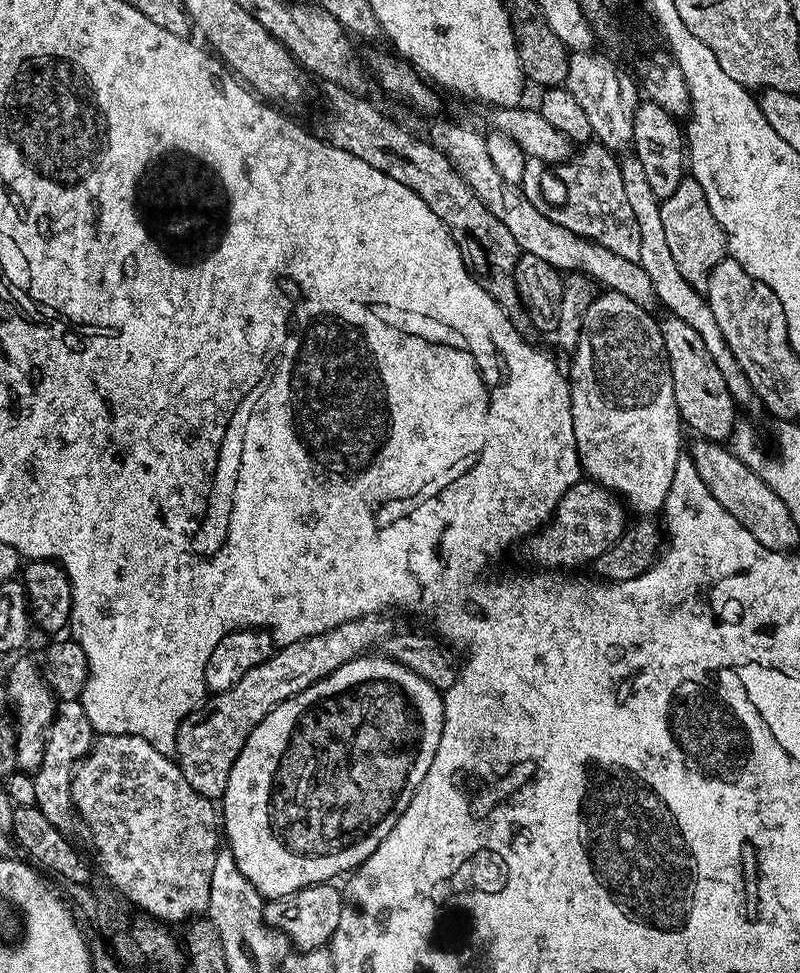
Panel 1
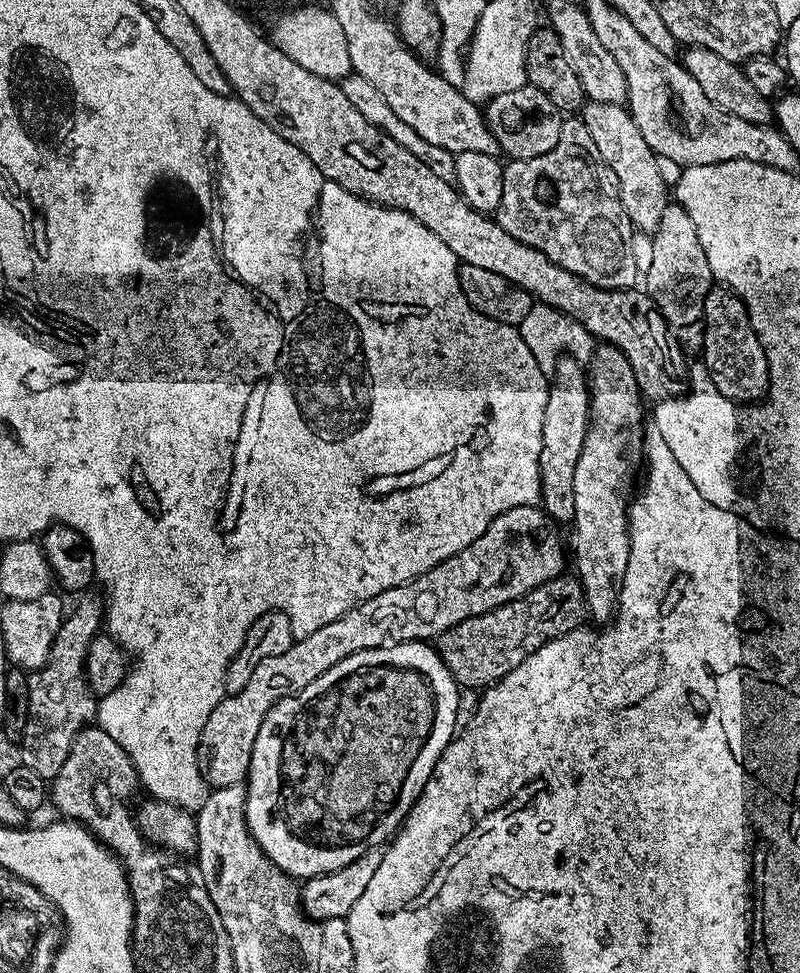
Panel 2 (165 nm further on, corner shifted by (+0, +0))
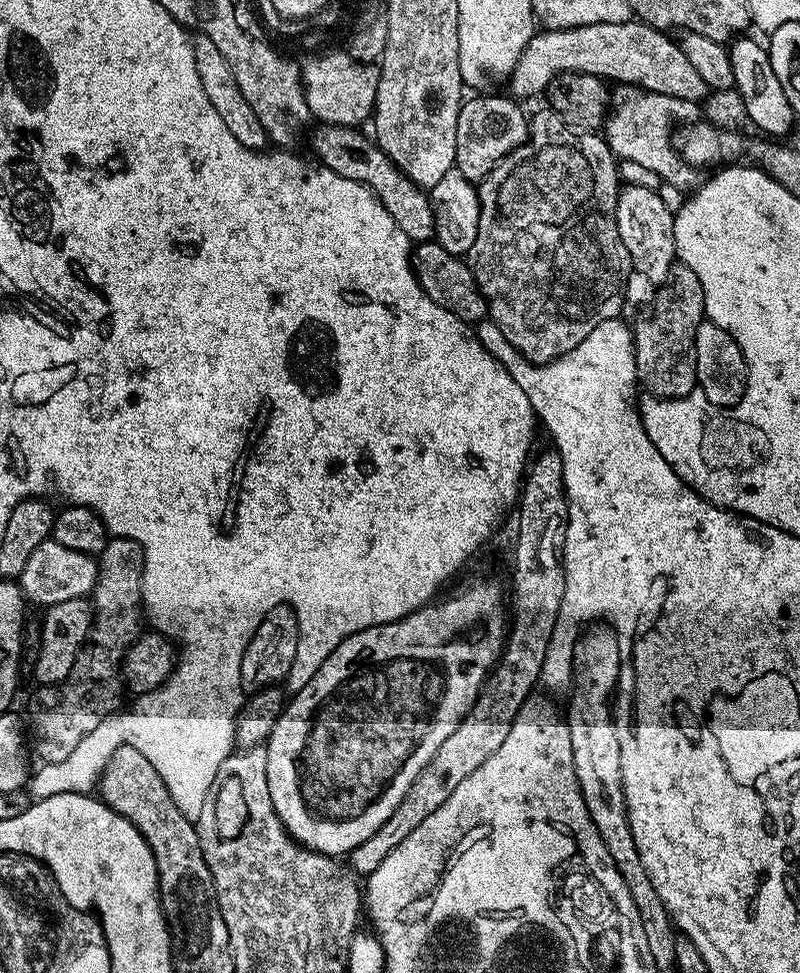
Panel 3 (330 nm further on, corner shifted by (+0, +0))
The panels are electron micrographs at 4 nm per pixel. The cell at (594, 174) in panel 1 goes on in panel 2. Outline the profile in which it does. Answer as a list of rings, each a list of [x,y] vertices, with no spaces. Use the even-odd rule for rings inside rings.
[[[565,119],[558,146],[554,146],[550,154],[504,164],[502,202],[494,219],[502,226],[502,230],[506,230],[506,234],[526,246],[537,248],[539,252],[546,254],[548,260],[594,286],[631,288],[637,283],[635,280],[638,280],[638,273],[631,246],[634,229],[620,201],[616,180],[601,160],[598,146],[594,146],[594,138],[590,138],[590,130],[586,130],[583,119]]]

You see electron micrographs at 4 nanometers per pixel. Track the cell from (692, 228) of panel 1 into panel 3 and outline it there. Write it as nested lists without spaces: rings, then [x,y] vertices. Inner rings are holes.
[[[677,263],[673,267],[666,283],[655,293],[655,300],[650,305],[652,321],[644,324],[634,332],[636,345],[636,378],[639,387],[647,395],[658,396],[661,400],[684,400],[693,391],[697,391],[696,382],[696,331],[705,320],[704,295],[698,278],[694,278],[694,270],[685,264]]]

